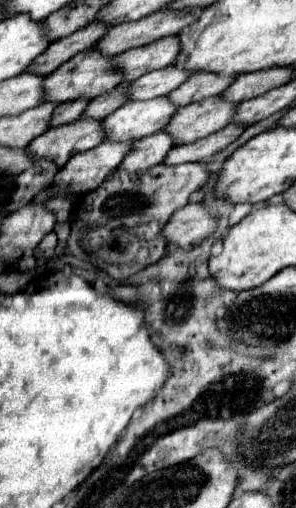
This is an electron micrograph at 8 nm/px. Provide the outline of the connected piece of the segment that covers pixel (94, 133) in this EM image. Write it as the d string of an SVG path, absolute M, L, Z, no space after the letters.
M76 120L66 126L50 128L28 144L30 156L34 160L50 158L58 168L62 168L70 156L96 148L104 140L104 130L100 120Z

